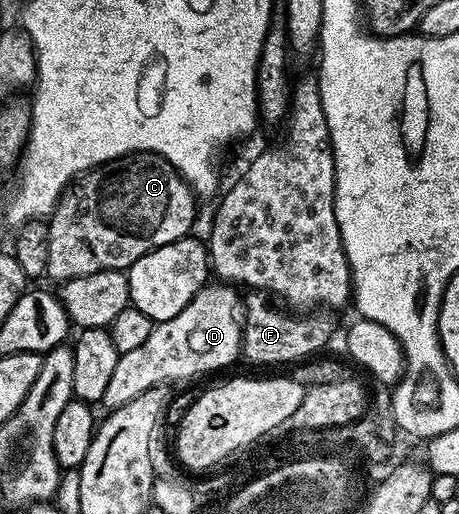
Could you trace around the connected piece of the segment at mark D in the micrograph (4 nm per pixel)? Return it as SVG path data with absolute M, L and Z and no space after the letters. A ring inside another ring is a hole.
M229 285L216 286L202 287L201 292L183 309L183 313L171 317L169 321L156 324L147 341L143 341L133 352L118 356L115 370L111 373L110 384L107 385L102 399L102 404L107 405L108 410L121 407L149 388L166 384L167 381L195 377L198 373L217 371L240 358L243 325L239 318L239 307L237 311L237 295L233 292L236 290Z

